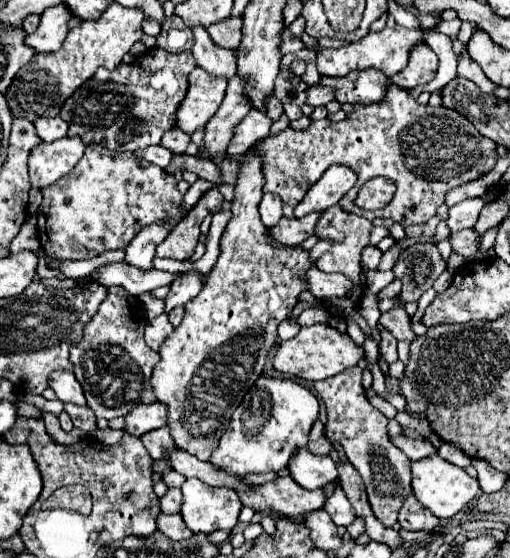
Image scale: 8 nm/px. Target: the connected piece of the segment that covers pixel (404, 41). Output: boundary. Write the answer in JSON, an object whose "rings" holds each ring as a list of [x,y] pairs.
{"rings":[[[383,28],[381,32],[369,32],[363,40],[355,42],[355,44],[347,44],[341,48],[325,48],[319,50],[317,54],[317,70],[323,76],[347,76],[351,70],[365,70],[365,68],[377,68],[381,72],[385,72],[389,78],[397,72],[401,72],[407,62],[409,62],[409,50],[413,50],[413,46],[417,46],[417,42],[425,42],[423,40],[423,28]]]}

